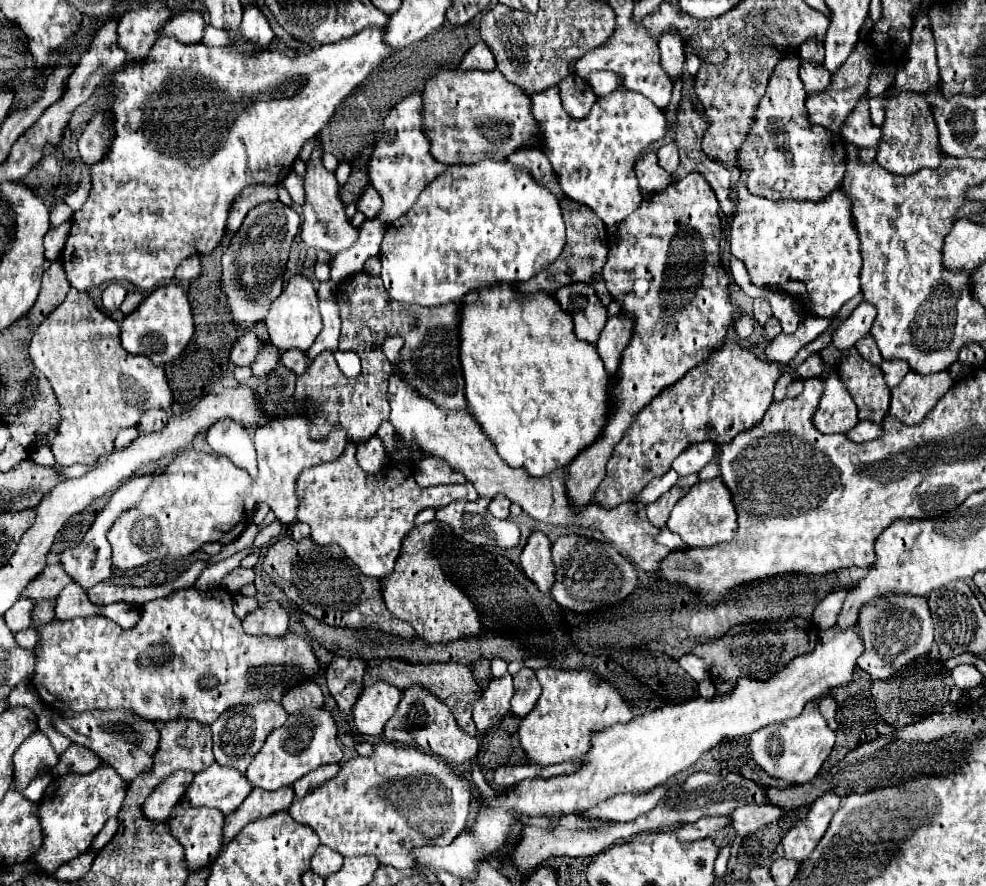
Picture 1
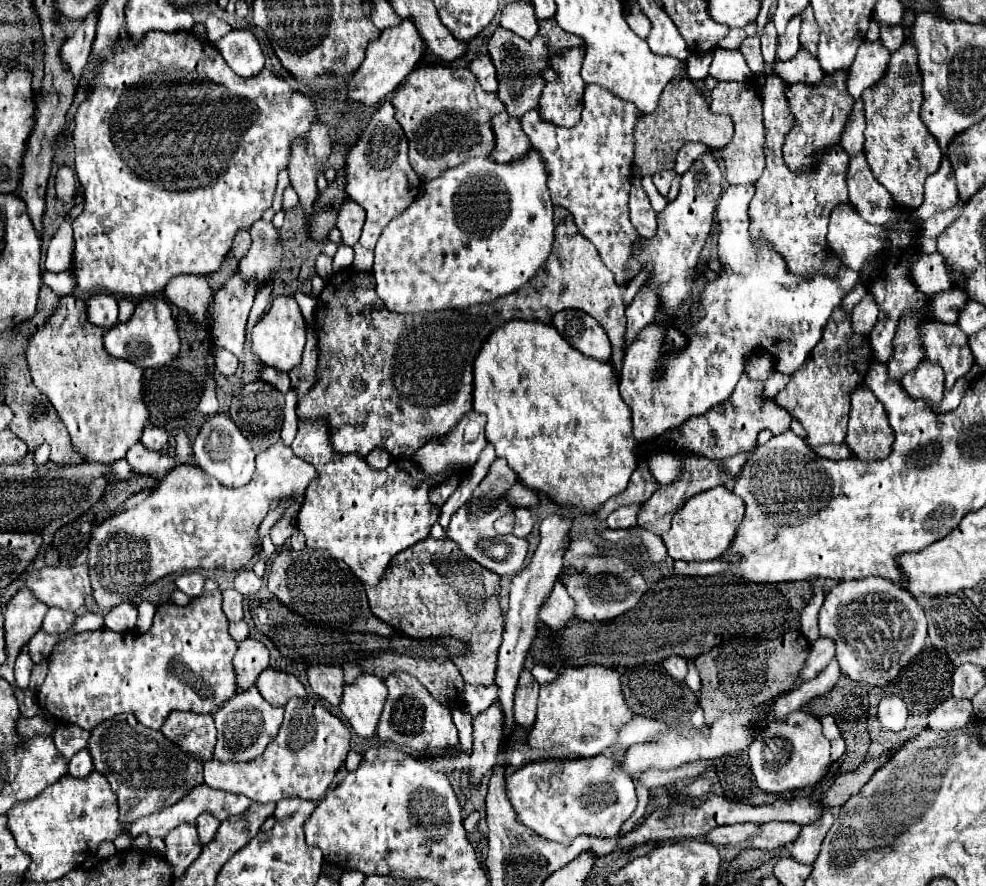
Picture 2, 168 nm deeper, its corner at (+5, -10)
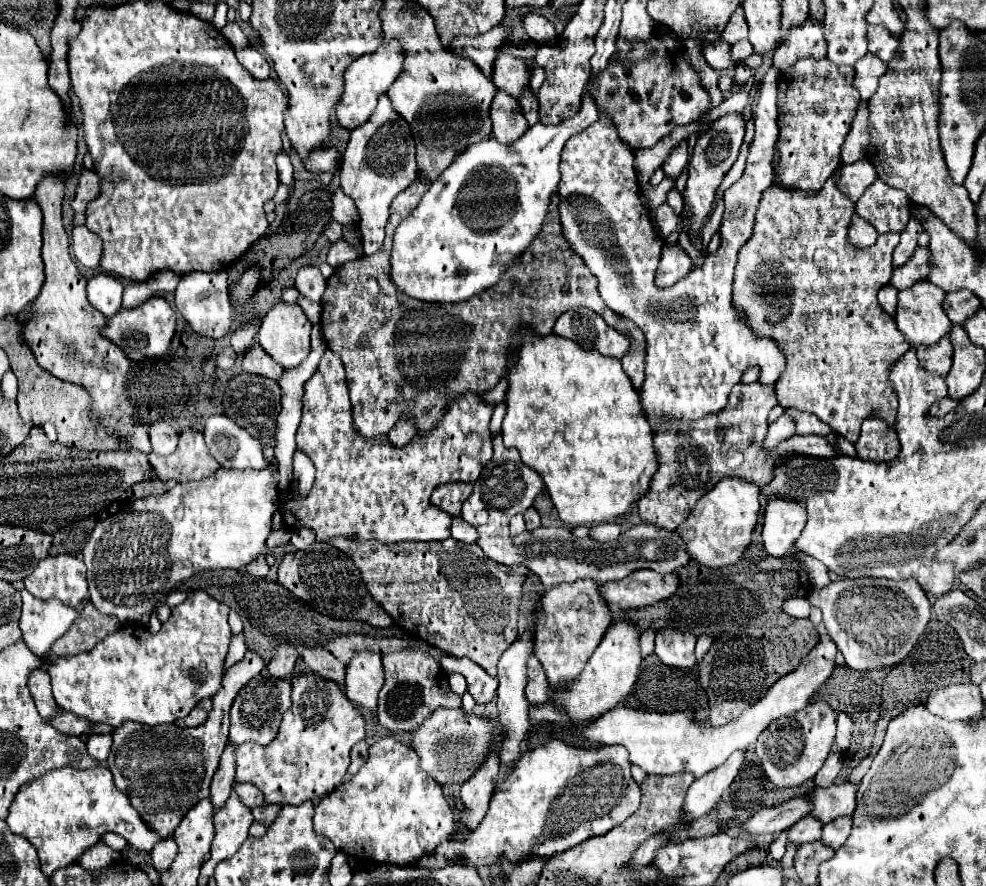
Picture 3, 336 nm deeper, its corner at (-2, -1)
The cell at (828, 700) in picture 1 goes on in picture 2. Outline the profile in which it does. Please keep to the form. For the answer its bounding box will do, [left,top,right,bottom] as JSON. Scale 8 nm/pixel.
[822,715,842,739]

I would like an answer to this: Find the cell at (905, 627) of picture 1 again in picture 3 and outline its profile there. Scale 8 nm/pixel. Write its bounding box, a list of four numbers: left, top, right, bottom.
[809,578,931,670]

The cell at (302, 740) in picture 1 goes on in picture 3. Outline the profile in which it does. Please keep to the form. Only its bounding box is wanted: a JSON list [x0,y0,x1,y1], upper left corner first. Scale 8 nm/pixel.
[235,672,365,805]

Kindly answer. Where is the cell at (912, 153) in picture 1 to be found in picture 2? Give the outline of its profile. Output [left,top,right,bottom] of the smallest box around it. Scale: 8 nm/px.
[862,39,942,209]

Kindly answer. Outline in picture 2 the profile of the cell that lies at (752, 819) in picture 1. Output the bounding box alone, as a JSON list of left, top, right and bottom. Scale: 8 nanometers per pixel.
[750,821,800,851]

